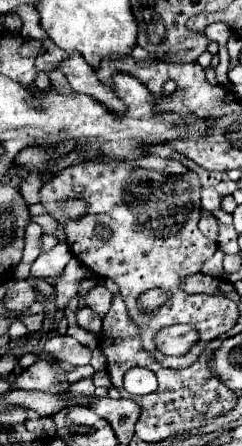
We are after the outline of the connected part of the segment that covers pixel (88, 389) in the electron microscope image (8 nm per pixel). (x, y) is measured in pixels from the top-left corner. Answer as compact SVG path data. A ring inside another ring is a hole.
M81 379L81 381L77 381L69 391L65 391L65 393L69 393L69 395L93 395L93 391L95 391L95 387L93 387L93 381L91 379Z

